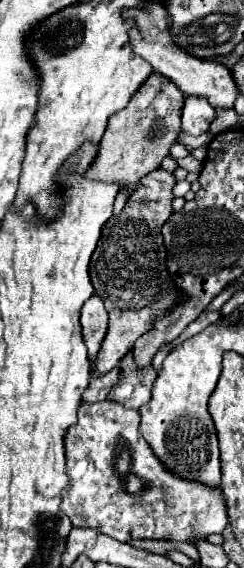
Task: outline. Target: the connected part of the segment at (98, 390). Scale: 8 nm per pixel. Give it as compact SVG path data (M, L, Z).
M117 366L115 370L107 372L105 376L91 378L87 390L83 392L83 400L87 400L87 402L99 402L99 400L105 400L107 394L109 394L109 390L111 390L113 386L117 386L119 374L121 374L121 372L123 372L123 370L119 370L119 366Z

